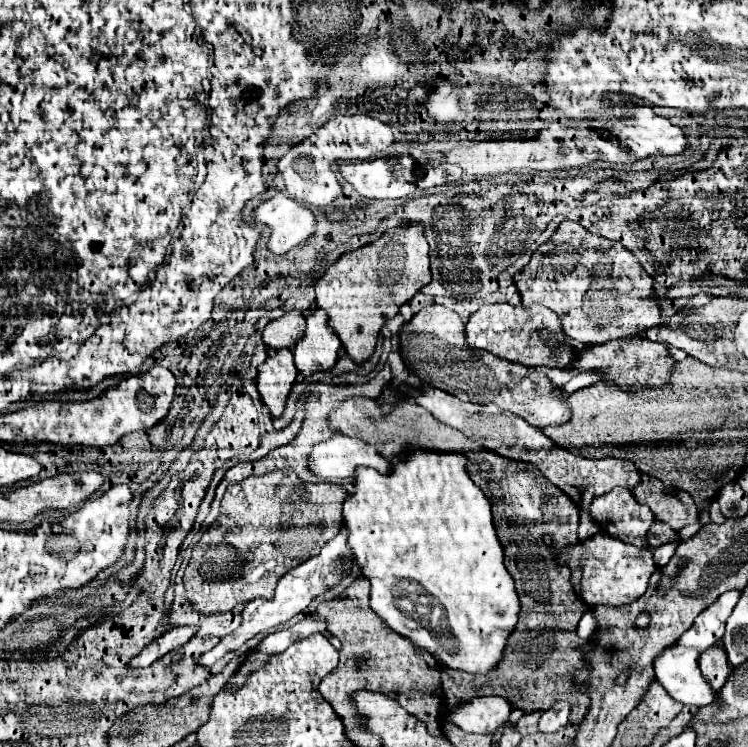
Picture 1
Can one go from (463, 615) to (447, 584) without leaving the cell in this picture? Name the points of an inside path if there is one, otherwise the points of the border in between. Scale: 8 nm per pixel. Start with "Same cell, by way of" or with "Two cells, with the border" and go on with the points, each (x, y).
Same cell, by way of (452, 600)

